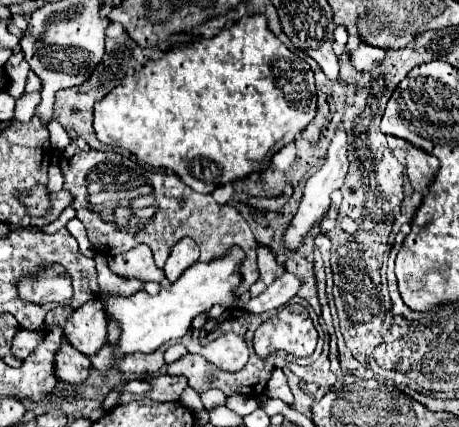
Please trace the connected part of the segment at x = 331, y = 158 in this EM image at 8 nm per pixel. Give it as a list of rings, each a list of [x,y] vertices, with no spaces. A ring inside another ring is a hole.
[[[338,130],[330,148],[328,148],[328,156],[326,156],[326,162],[324,166],[308,178],[306,182],[306,188],[304,188],[304,196],[300,200],[300,206],[298,206],[298,212],[294,214],[294,218],[290,220],[290,226],[284,230],[284,236],[282,236],[282,242],[284,242],[284,248],[286,250],[298,250],[300,244],[304,242],[304,238],[308,236],[308,232],[326,216],[326,212],[330,210],[330,194],[332,190],[338,190],[342,184],[344,184],[344,178],[348,174],[348,160],[346,160],[346,132],[344,130]]]

